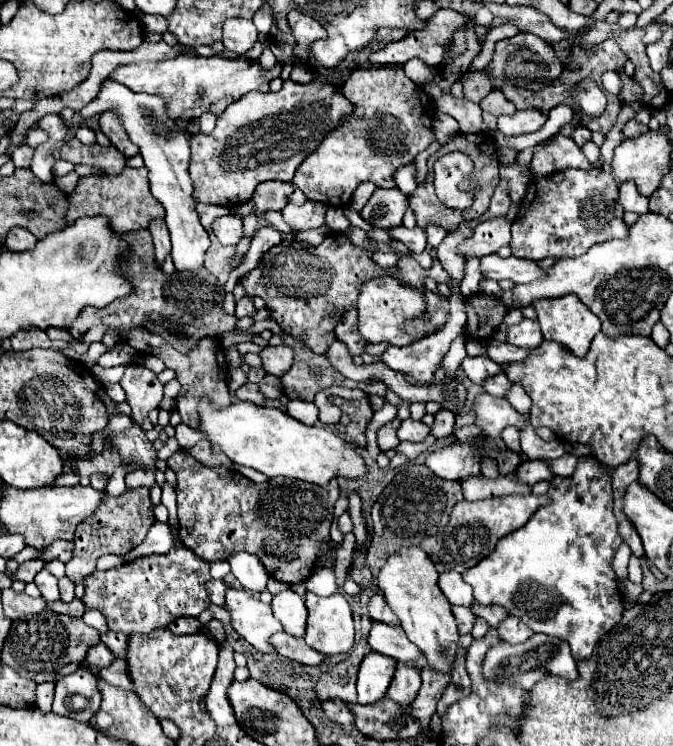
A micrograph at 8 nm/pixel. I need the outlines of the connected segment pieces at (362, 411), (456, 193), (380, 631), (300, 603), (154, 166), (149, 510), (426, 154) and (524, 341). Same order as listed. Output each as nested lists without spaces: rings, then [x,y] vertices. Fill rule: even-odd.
[[[329,397],[329,401],[333,405],[337,405],[341,411],[347,411],[349,415],[349,425],[343,427],[343,433],[349,437],[349,439],[359,439],[357,445],[359,447],[365,447],[367,445],[367,439],[365,439],[365,429],[369,425],[369,421],[373,419],[373,407],[367,399],[361,399],[361,401],[345,401],[341,397]]]
[[[465,153],[443,155],[435,163],[435,193],[447,207],[469,207],[473,197],[459,191],[459,183],[473,175],[473,161]]]
[[[373,621],[369,635],[371,637],[367,637],[367,643],[377,653],[389,655],[397,661],[415,661],[423,657],[421,651],[405,637],[401,627],[391,627],[391,625]]]
[[[283,591],[273,597],[271,609],[273,609],[273,615],[281,621],[285,633],[293,637],[305,635],[307,609],[305,609],[305,601],[301,595],[297,595],[295,591]]]
[[[105,79],[99,95],[81,109],[81,117],[89,119],[105,111],[117,113],[125,125],[127,137],[139,147],[139,155],[149,171],[149,187],[153,197],[165,209],[165,223],[171,235],[171,257],[179,271],[197,271],[203,267],[203,257],[211,241],[203,229],[193,201],[193,185],[189,185],[189,131],[167,115],[167,105],[161,97],[149,93],[135,93],[125,85]]]
[[[147,487],[127,489],[121,495],[105,493],[105,501],[101,501],[101,509],[97,509],[93,517],[87,517],[85,521],[81,521],[81,525],[77,525],[77,533],[73,541],[75,551],[73,551],[71,561],[67,563],[67,577],[75,583],[83,583],[83,579],[95,571],[95,561],[101,555],[107,555],[107,553],[125,555],[127,551],[137,547],[145,539],[153,523],[155,523],[153,503],[151,503]],[[99,519],[109,519],[109,523],[103,523]]]
[[[432,143],[425,151],[419,153],[417,157],[415,157],[415,181],[417,181],[417,185],[423,185],[425,183],[425,175],[427,175],[427,159],[433,154],[436,153],[441,146],[439,143]]]
[[[523,319],[521,323],[507,327],[507,343],[511,343],[511,345],[535,349],[537,345],[541,345],[541,341],[543,341],[543,333],[541,333],[537,321]]]

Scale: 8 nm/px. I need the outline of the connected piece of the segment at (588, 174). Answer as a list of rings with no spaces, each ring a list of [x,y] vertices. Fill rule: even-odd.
[[[563,169],[547,177],[533,177],[527,193],[519,205],[517,219],[511,225],[511,255],[513,257],[529,257],[535,255],[535,261],[547,257],[577,257],[583,255],[591,245],[627,237],[627,225],[623,221],[623,209],[617,205],[619,185],[609,171],[601,169]]]

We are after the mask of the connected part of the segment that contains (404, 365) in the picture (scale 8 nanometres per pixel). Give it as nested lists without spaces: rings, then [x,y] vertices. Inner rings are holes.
[[[460,286],[452,287],[451,295],[448,298],[450,308],[449,323],[447,323],[443,329],[439,329],[439,331],[435,331],[435,333],[431,333],[431,335],[427,335],[427,337],[423,337],[423,339],[419,339],[419,341],[415,341],[415,343],[411,343],[411,345],[405,345],[405,347],[395,347],[395,345],[391,345],[391,347],[381,355],[381,361],[387,363],[391,369],[395,369],[395,371],[399,371],[399,373],[411,375],[411,377],[417,379],[417,381],[433,383],[435,371],[441,367],[441,359],[443,359],[445,353],[449,351],[451,341],[453,341],[459,333],[462,333],[462,329],[466,323],[467,317],[464,311],[465,305],[463,299]]]

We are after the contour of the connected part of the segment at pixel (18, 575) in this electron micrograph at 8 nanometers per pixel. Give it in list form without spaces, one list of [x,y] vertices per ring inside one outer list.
[[[37,559],[37,561],[25,561],[25,563],[19,565],[19,569],[13,573],[13,577],[15,577],[15,579],[21,579],[21,581],[25,581],[25,583],[31,583],[31,581],[35,579],[35,575],[37,575],[43,567],[45,567],[45,563],[43,563],[41,559]]]

